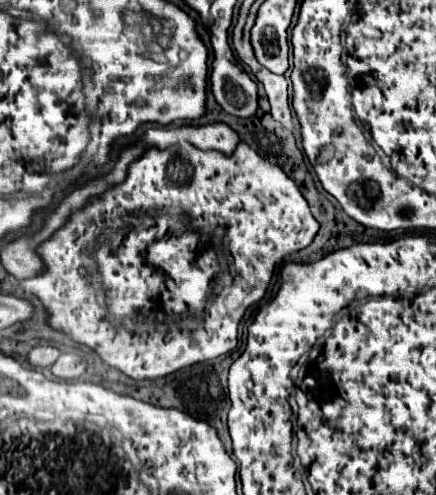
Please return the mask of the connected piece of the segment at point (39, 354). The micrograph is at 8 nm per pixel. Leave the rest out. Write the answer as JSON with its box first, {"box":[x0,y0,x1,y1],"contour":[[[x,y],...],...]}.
{"box":[28,345,62,369],"contour":[[[44,345],[44,347],[34,347],[30,353],[28,353],[28,361],[34,365],[34,367],[42,367],[42,369],[48,369],[52,367],[58,357],[62,355],[62,351],[58,347],[52,347],[52,345]]]}

